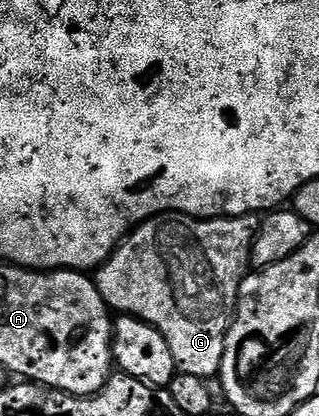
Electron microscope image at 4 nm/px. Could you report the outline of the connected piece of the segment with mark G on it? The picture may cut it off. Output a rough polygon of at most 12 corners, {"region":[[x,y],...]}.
{"region":[[158,213],[95,270],[110,310],[220,374],[256,213]]}

